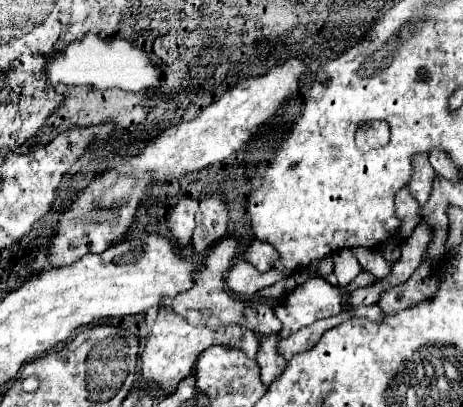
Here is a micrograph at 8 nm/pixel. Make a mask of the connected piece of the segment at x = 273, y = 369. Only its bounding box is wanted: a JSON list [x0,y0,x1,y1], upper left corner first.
[258,338,286,386]

